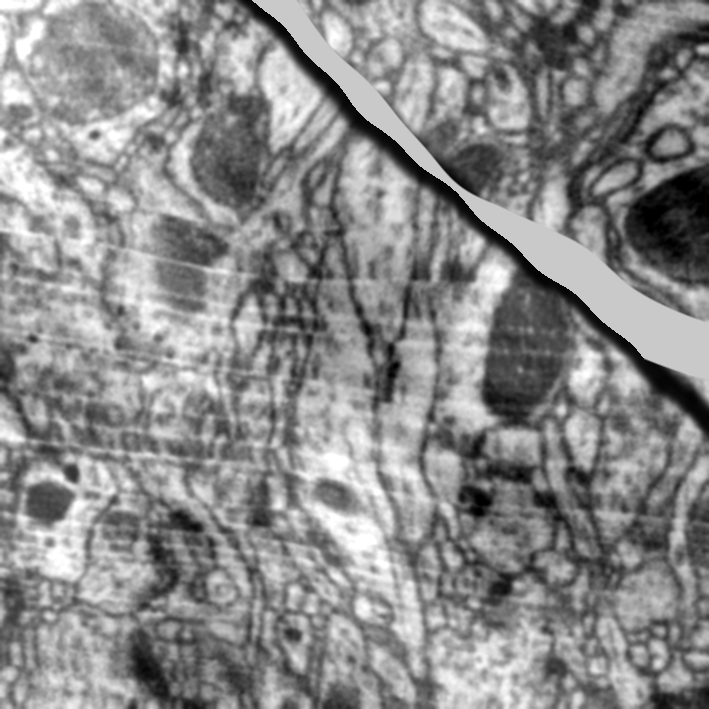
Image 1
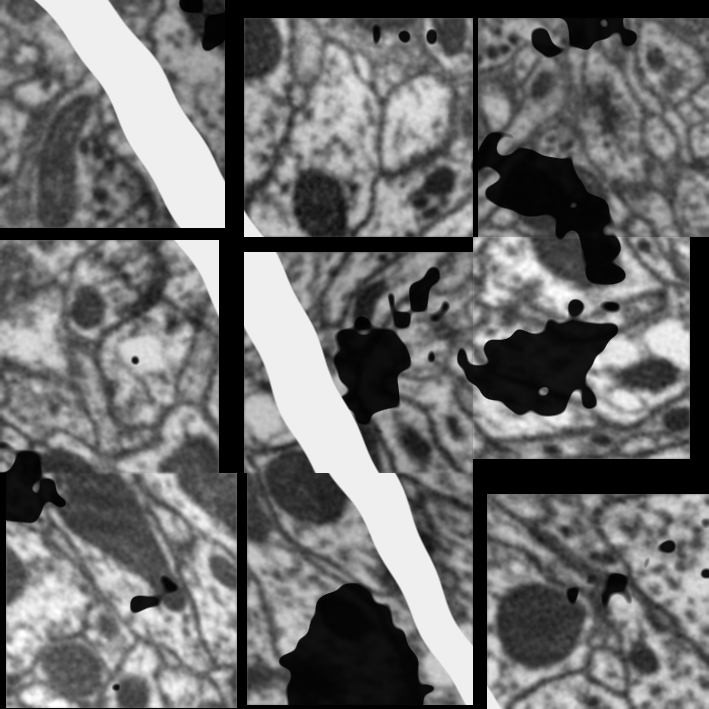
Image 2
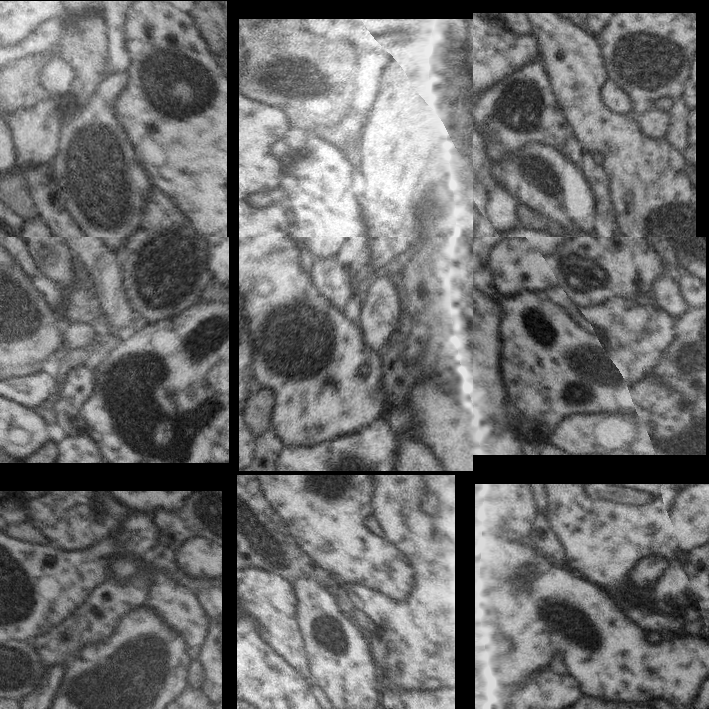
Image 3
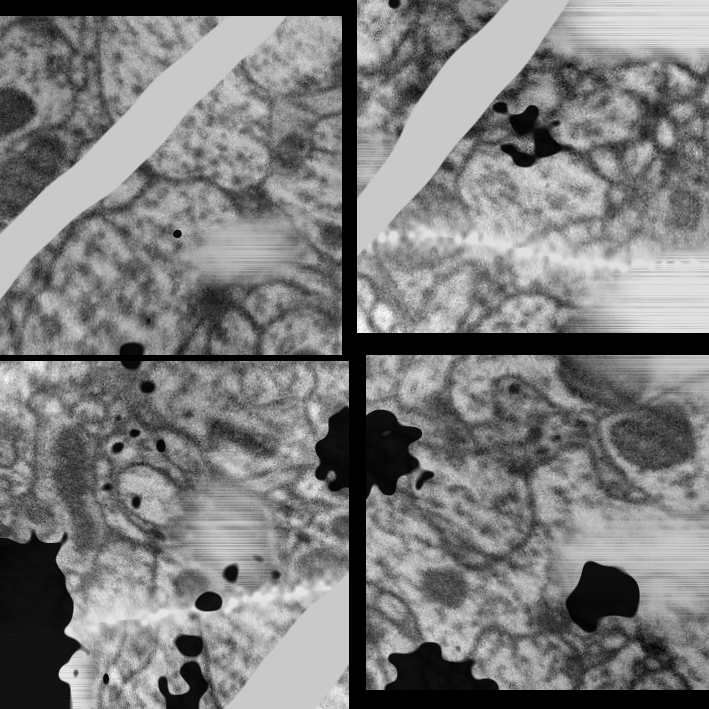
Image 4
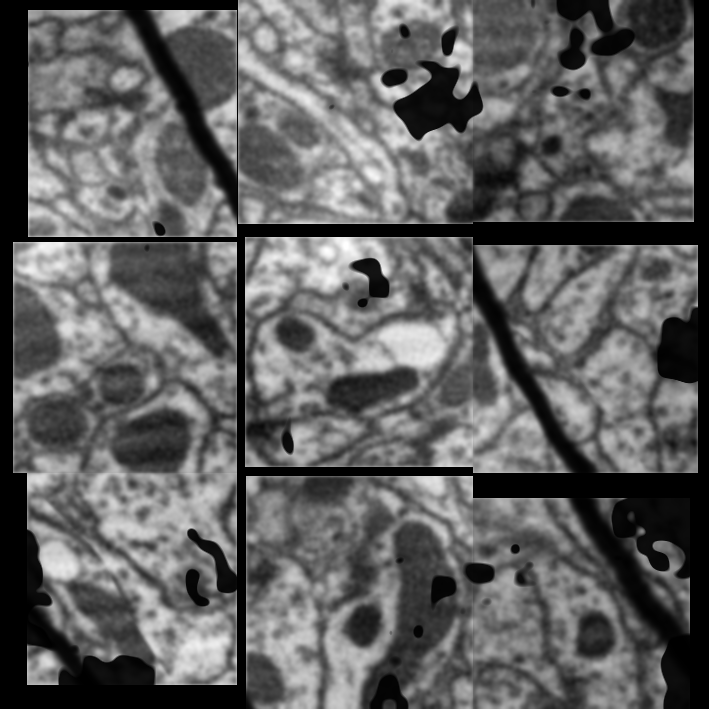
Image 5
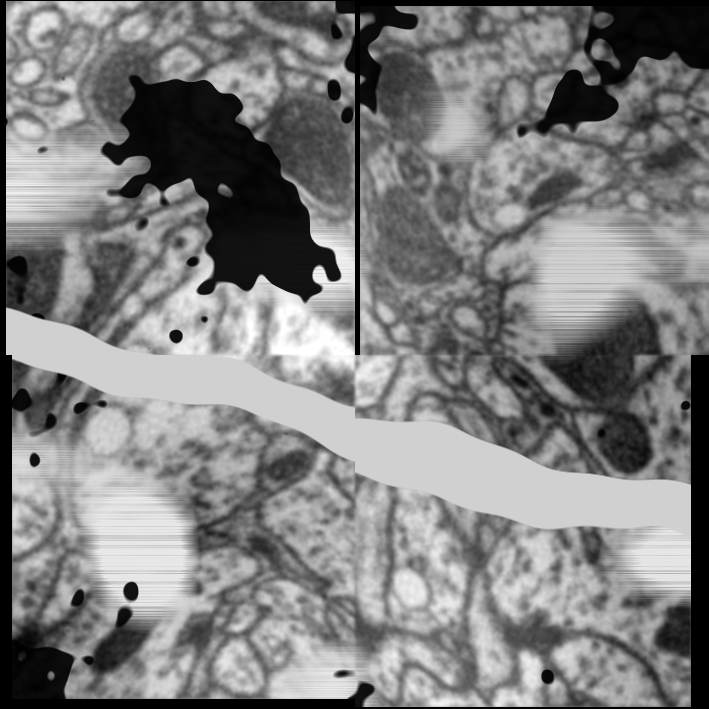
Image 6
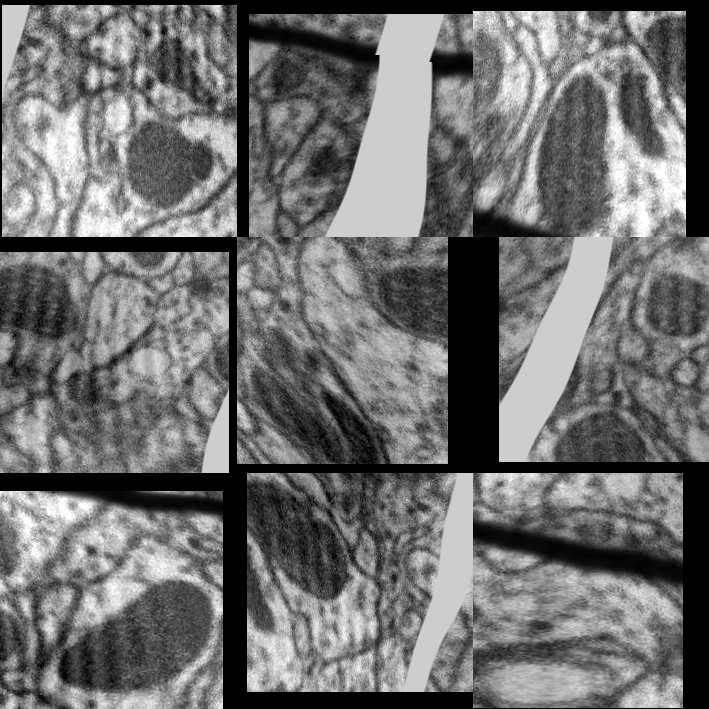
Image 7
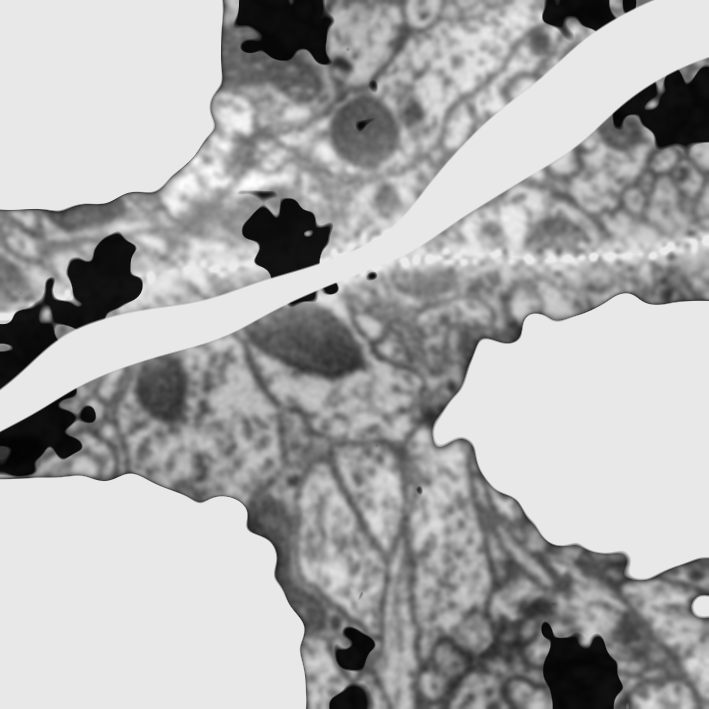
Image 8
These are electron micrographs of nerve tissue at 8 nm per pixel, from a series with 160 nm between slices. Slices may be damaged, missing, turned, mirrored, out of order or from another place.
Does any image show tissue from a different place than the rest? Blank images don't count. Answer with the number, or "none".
1

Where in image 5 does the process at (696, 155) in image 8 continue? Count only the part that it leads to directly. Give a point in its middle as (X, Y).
(461, 59)

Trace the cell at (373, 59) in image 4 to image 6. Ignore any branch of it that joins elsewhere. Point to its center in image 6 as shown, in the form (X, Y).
(444, 11)

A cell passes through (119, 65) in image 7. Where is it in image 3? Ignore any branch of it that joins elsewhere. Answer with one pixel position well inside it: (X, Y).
(502, 211)

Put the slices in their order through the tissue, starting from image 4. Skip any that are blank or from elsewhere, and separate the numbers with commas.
4, 6, 8, 7, 3, 5, 2

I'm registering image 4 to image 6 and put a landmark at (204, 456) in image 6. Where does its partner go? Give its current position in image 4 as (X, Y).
(230, 110)

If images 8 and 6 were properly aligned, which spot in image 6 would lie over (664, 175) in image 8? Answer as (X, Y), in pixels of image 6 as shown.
(672, 117)

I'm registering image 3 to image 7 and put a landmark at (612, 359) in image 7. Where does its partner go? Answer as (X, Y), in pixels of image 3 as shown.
(573, 99)

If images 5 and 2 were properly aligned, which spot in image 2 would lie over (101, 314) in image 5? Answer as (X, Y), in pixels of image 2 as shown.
(72, 546)

